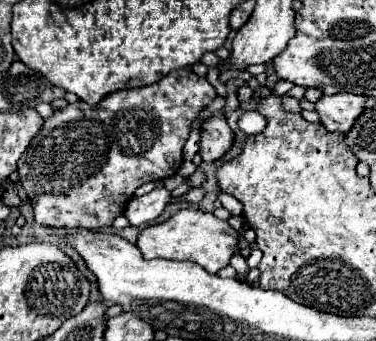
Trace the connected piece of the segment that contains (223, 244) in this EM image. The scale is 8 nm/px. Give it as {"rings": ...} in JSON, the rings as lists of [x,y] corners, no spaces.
{"rings":[[[178,210],[172,218],[160,224],[146,226],[136,242],[138,250],[146,260],[168,258],[168,260],[190,260],[200,264],[208,272],[218,272],[230,262],[230,256],[238,248],[238,236],[228,226],[228,222],[218,220],[210,212],[202,210]]]}

